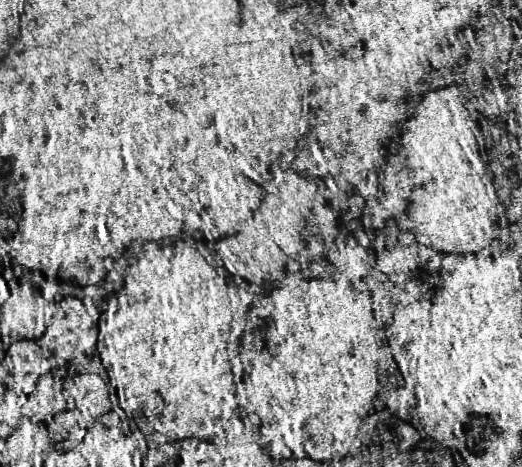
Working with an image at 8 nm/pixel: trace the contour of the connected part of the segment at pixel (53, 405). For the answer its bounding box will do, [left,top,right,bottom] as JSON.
[22,372,66,424]

